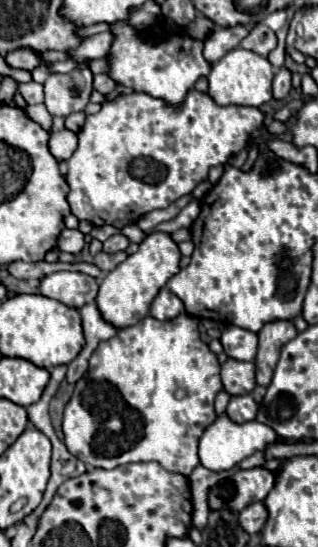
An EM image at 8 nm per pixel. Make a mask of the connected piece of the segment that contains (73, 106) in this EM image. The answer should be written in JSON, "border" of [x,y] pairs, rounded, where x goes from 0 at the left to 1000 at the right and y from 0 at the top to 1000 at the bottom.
{"border":[[[236,122],[217,133],[154,133],[142,148],[142,196],[160,210],[211,214],[261,203],[292,166],[292,133],[280,122]]]}

